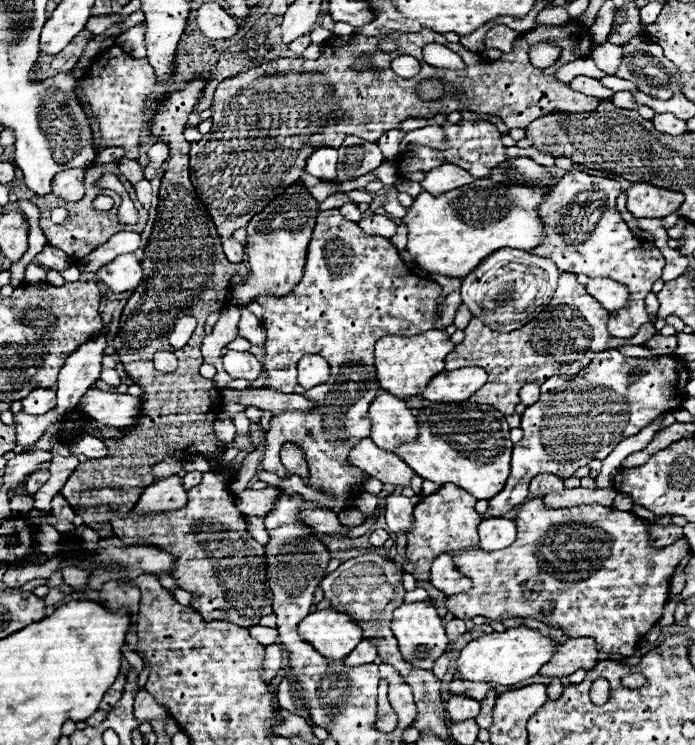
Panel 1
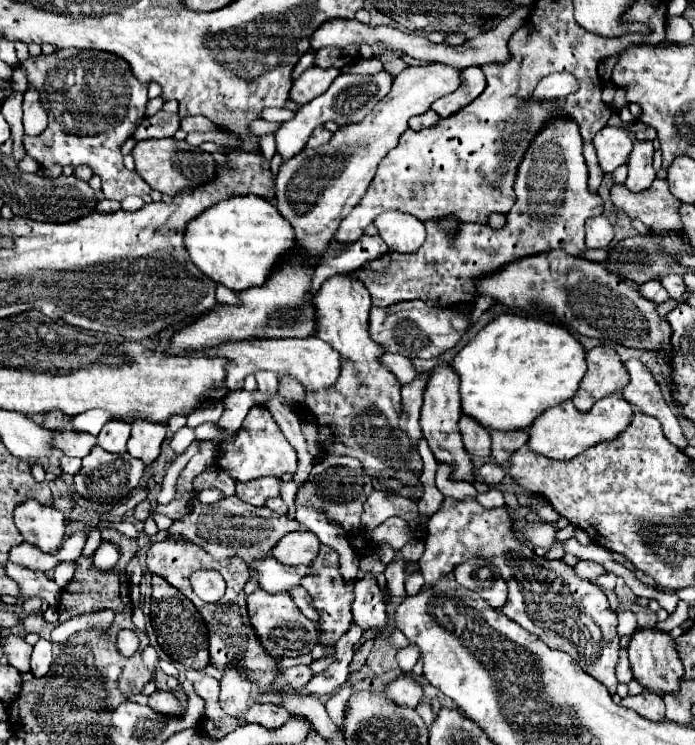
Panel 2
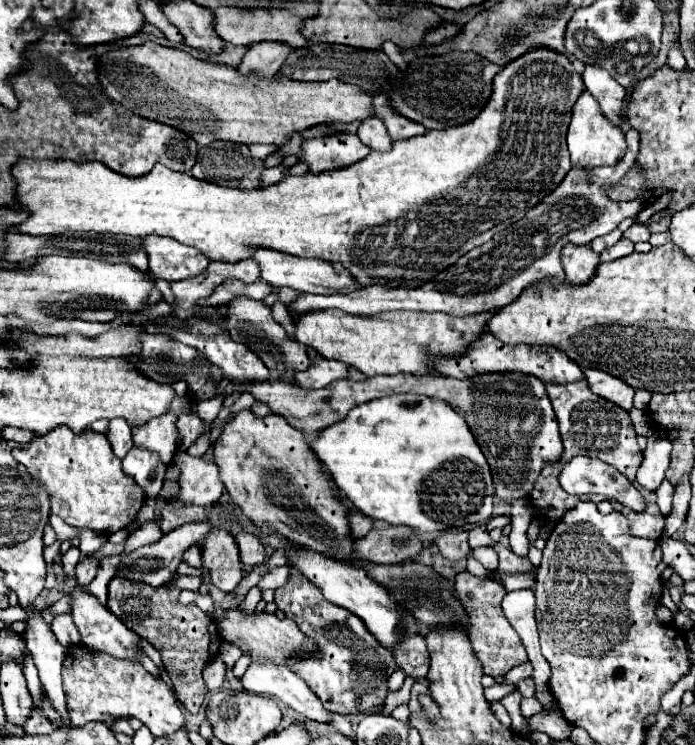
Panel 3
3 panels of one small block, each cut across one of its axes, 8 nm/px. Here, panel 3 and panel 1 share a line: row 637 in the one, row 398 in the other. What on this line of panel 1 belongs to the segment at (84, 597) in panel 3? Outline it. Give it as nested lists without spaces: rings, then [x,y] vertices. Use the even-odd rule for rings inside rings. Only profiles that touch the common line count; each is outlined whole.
[[[90,388],[84,398],[78,402],[80,412],[90,416],[92,420],[114,426],[114,428],[124,428],[132,426],[136,422],[136,414],[140,412],[140,400],[130,394],[118,394],[118,392],[104,392],[98,388]]]

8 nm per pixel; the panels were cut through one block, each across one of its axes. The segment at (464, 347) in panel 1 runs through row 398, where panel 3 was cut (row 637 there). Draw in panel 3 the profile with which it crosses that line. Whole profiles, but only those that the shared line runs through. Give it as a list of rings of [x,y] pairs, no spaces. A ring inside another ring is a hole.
[[[460,572],[460,574],[456,574],[456,590],[470,614],[470,624],[472,624],[470,642],[472,642],[472,650],[474,650],[476,658],[480,658],[478,662],[482,664],[484,674],[498,676],[498,674],[512,670],[514,666],[524,664],[524,660],[526,660],[524,644],[518,638],[516,630],[510,626],[510,622],[500,612],[500,602],[506,594],[504,588],[494,580],[476,578],[470,572]]]

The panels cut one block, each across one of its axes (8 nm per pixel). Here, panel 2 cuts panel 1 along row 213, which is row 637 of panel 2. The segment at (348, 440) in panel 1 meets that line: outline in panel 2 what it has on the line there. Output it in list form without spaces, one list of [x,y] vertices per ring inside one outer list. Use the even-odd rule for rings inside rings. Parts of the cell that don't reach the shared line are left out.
[[[322,546],[320,554],[312,562],[312,568],[316,574],[306,576],[302,586],[312,596],[312,606],[320,612],[320,628],[322,628],[320,642],[326,646],[332,646],[338,642],[338,638],[344,634],[344,630],[348,630],[348,622],[352,620],[352,586],[344,586],[340,572],[338,572],[336,552],[328,550],[326,546]]]

